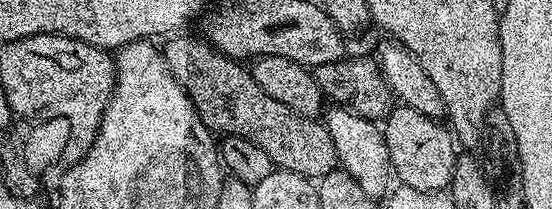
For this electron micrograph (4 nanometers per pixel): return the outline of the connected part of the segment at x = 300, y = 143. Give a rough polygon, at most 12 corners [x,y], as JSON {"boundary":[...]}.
{"boundary":[[205,38],[165,40],[168,69],[211,132],[275,168],[339,166],[325,122],[280,105]]}

